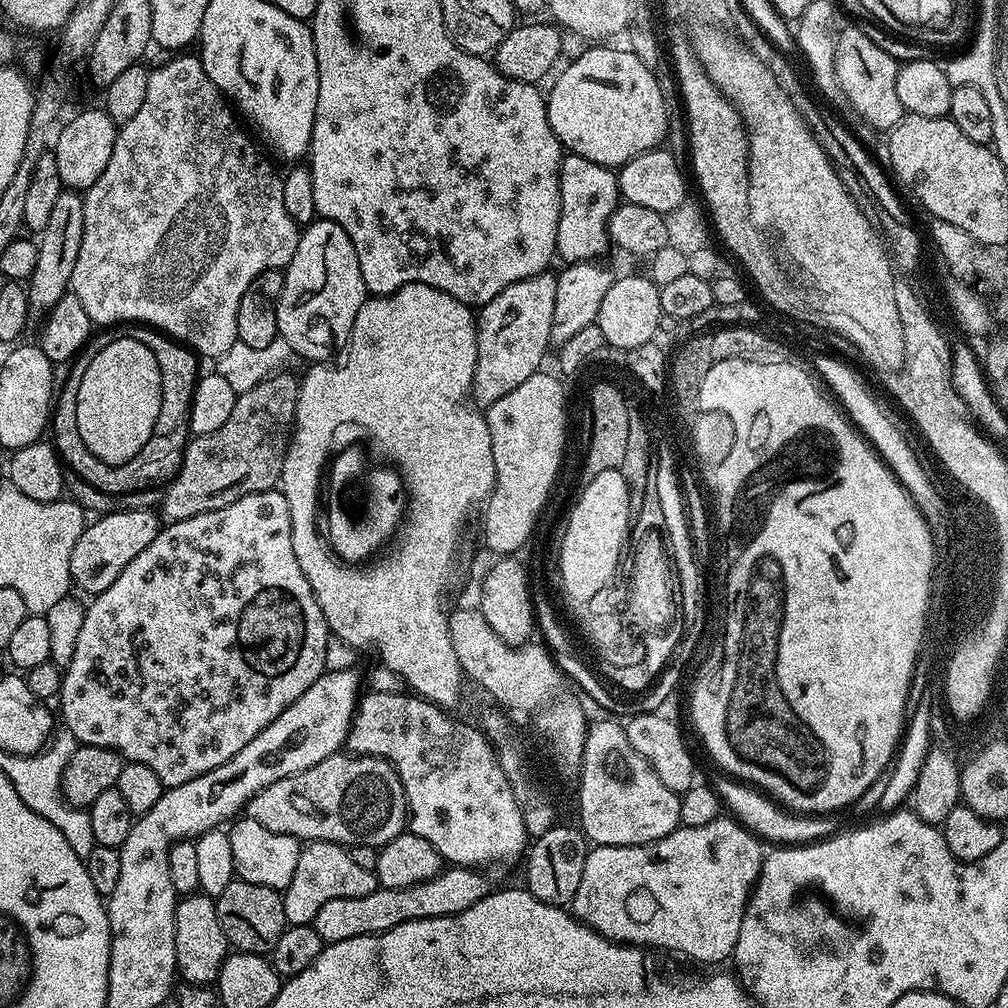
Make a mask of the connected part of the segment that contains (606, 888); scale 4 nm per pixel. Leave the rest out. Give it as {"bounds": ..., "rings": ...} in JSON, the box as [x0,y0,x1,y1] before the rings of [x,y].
{"bounds":[570,818,762,966],"rings":[[[721,818],[715,820],[714,822],[706,822],[706,826],[698,826],[697,828],[686,828],[679,827],[675,828],[670,834],[666,834],[666,838],[658,838],[654,842],[646,842],[645,844],[635,844],[634,846],[614,846],[613,844],[597,844],[595,846],[589,847],[588,857],[586,858],[586,866],[582,866],[582,882],[578,882],[578,894],[574,894],[572,903],[570,905],[571,915],[575,916],[580,923],[586,925],[588,928],[593,928],[599,936],[605,936],[607,940],[613,941],[618,944],[631,944],[633,946],[649,946],[648,944],[653,944],[656,948],[665,948],[668,952],[681,952],[684,956],[689,956],[692,960],[697,960],[700,964],[716,964],[712,966],[720,966],[723,960],[727,961],[732,955],[734,946],[738,942],[738,930],[742,930],[742,918],[744,917],[744,911],[748,905],[748,897],[753,888],[756,886],[756,880],[760,876],[760,865],[762,863],[762,851],[760,852],[760,846],[762,846],[761,841],[757,839],[756,836],[751,834],[747,829],[743,827],[740,823],[732,818]]]}

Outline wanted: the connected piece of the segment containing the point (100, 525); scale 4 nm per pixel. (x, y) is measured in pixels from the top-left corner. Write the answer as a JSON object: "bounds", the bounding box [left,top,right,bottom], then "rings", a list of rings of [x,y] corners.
{"bounds":[70,508,162,594],"rings":[[[143,508],[142,510],[126,510],[125,512],[105,512],[99,518],[85,527],[82,538],[78,538],[74,545],[74,554],[70,554],[70,574],[72,583],[78,589],[95,594],[106,590],[150,542],[160,533],[162,520],[155,511]]]}

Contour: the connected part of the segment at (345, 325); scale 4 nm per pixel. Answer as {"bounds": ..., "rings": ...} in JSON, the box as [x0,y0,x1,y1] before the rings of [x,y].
{"bounds":[278,219,366,362],"rings":[[[315,219],[311,224],[307,225],[300,233],[300,241],[298,242],[298,250],[294,250],[294,258],[289,262],[288,267],[283,269],[284,273],[284,289],[280,295],[278,302],[278,336],[292,347],[293,353],[297,357],[305,356],[308,362],[328,362],[333,359],[332,351],[336,348],[336,343],[340,346],[347,345],[354,326],[354,318],[358,318],[358,310],[364,304],[366,293],[364,291],[364,283],[362,282],[362,270],[358,270],[358,254],[354,254],[354,242],[350,242],[350,234],[346,234],[346,230],[342,230],[342,226],[338,226],[338,222],[330,222],[329,220]]]}

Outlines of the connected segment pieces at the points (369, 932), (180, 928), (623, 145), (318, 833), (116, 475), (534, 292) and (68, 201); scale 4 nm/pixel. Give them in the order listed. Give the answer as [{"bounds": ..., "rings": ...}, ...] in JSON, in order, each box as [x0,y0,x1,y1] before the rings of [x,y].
[{"bounds":[311,866,490,944],"rings":[[[448,866],[434,878],[423,880],[422,883],[409,888],[377,887],[375,892],[362,898],[334,898],[334,902],[326,902],[326,906],[318,910],[311,926],[314,930],[318,930],[325,944],[333,944],[346,942],[346,938],[379,936],[381,932],[390,930],[402,922],[453,916],[474,906],[474,902],[488,895],[490,885],[482,873],[483,871],[474,868]]]},{"bounds":[174,894,230,985],"rings":[[[193,894],[183,897],[177,903],[176,913],[174,914],[174,950],[176,951],[176,971],[181,981],[190,984],[215,985],[224,965],[224,959],[230,954],[230,945],[226,934],[222,934],[222,926],[218,922],[218,910],[213,897]]]},{"bounds":[546,46,668,169],"rings":[[[588,46],[573,64],[565,63],[564,73],[546,92],[546,103],[550,130],[554,130],[571,155],[590,158],[590,162],[615,169],[661,143],[660,139],[668,132],[668,108],[664,105],[664,92],[653,69],[645,66],[627,47],[604,47],[608,46]]]},{"bounds":[246,754,408,850],"rings":[[[337,754],[318,762],[318,766],[310,766],[310,770],[278,778],[278,782],[270,782],[270,786],[258,790],[258,794],[250,798],[246,816],[247,819],[258,822],[258,826],[274,830],[274,834],[295,836],[301,842],[325,840],[331,844],[343,844],[348,848],[370,846],[379,850],[386,842],[405,831],[408,823],[408,799],[389,760],[382,756]]]},{"bounds":[50,339,161,494],"rings":[[[89,339],[75,359],[71,361],[70,367],[67,369],[67,371],[69,370],[68,377],[64,380],[64,389],[61,392],[59,389],[54,400],[50,417],[51,443],[60,456],[65,469],[86,478],[86,482],[90,482],[90,486],[98,486],[98,490],[106,490],[110,494],[126,494],[127,492],[137,492],[142,487],[161,487],[160,476],[144,476],[143,471],[128,472],[128,464],[107,464],[102,462],[102,458],[94,458],[94,454],[90,454],[86,442],[82,442],[82,434],[78,434],[78,388],[82,382],[82,374],[86,374],[86,366],[90,366],[90,358],[94,358],[98,354],[100,346],[99,339]]]},{"bounds":[470,275,556,405],"rings":[[[548,275],[531,276],[514,286],[506,286],[498,298],[479,309],[476,322],[478,362],[470,389],[477,405],[498,402],[502,394],[510,394],[514,386],[522,386],[526,378],[541,371],[543,364],[540,363],[552,344],[550,321],[554,318],[556,276]]]},{"bounds":[26,190,84,318],"rings":[[[61,190],[54,202],[50,219],[44,231],[39,233],[36,249],[38,262],[34,274],[26,281],[28,290],[28,311],[33,317],[43,318],[64,296],[69,295],[74,274],[74,262],[78,262],[78,249],[82,247],[82,226],[84,225],[84,197],[76,190]]]}]

